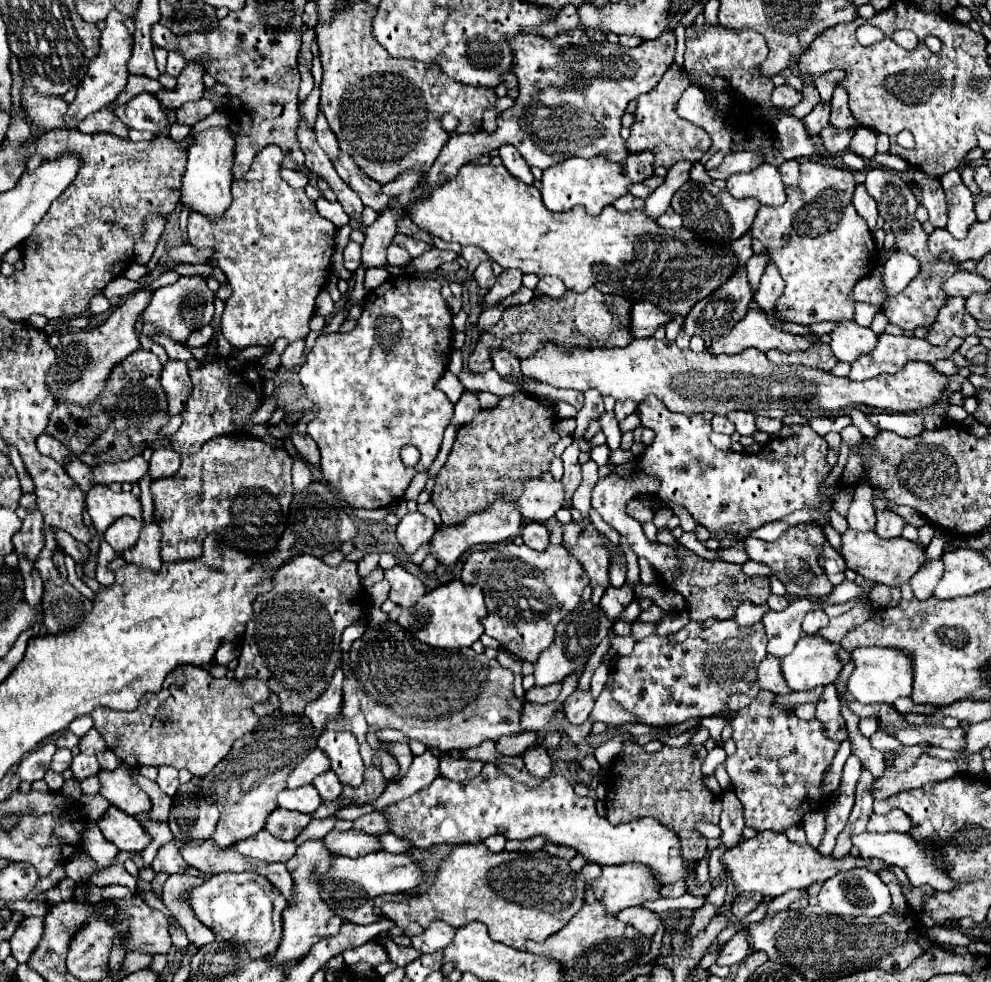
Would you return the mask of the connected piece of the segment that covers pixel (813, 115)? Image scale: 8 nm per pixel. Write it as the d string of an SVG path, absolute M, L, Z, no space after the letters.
M820 102L820 104L818 104L818 106L816 106L816 108L802 120L804 126L806 126L806 132L808 132L810 136L818 136L820 130L828 126L828 116L830 116L830 108L828 108L828 104Z

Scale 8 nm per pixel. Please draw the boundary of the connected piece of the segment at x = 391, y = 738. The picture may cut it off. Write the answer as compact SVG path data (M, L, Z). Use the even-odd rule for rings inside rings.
M385 728L377 732L377 737L381 742L395 742L409 743L409 739L402 732Z

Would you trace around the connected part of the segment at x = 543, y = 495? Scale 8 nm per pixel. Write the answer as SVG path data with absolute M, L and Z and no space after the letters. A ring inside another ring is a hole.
M538 478L522 482L524 492L518 498L520 512L526 520L546 522L552 518L564 502L564 484L560 480L544 482Z

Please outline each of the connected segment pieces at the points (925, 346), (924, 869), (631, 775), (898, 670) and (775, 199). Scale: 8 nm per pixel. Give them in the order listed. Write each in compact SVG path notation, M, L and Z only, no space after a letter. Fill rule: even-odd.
M880 334L876 348L864 356L860 356L856 362L852 362L850 380L868 380L884 372L898 372L906 362L910 360L922 360L922 362L934 362L938 358L946 358L942 348L928 344L926 340L914 338L914 336L892 336L892 334Z
M862 832L852 836L852 844L860 850L864 858L880 858L886 864L896 864L900 866L906 876L910 878L912 886L932 886L934 890L948 890L952 888L952 880L942 868L940 856L932 850L932 844L916 844L912 838L900 832L886 832L886 834L872 834L872 832Z
M622 734L622 752L608 768L606 780L606 818L610 824L624 824L636 818L656 818L660 824L676 832L682 846L684 862L700 862L706 854L706 838L694 832L694 822L718 822L722 812L720 798L710 792L702 778L702 762L708 756L704 744L688 744L682 748L664 746L660 752L646 752L644 746L632 740L632 734Z
M856 648L852 652L854 672L848 680L848 692L856 702L876 704L886 702L892 704L900 696L910 696L912 692L912 666L908 664L908 656L904 652L896 652L896 648Z
M762 164L760 168L734 174L726 180L726 190L734 198L756 198L764 206L782 206L786 200L786 188L776 166Z

